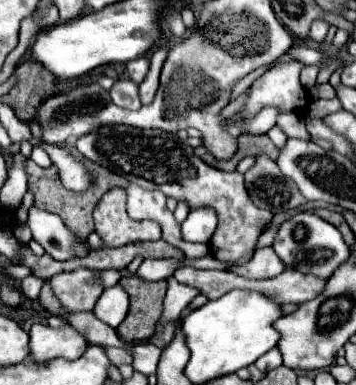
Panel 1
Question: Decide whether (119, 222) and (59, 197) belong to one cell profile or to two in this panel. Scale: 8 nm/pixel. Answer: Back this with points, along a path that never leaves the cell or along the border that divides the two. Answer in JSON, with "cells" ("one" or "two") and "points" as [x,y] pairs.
{"cells":"two","points":[[95,231],[93,212],[98,201],[110,189],[122,187]]}

